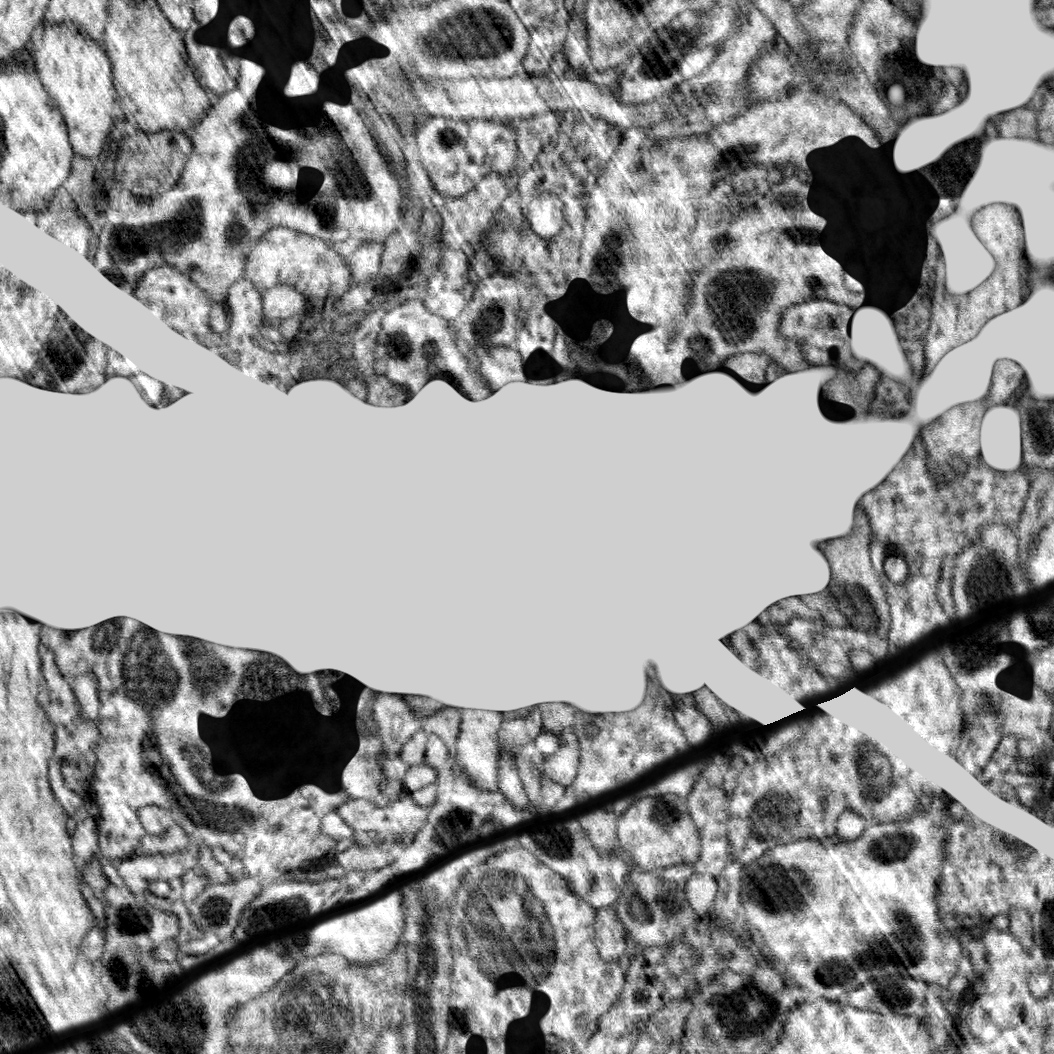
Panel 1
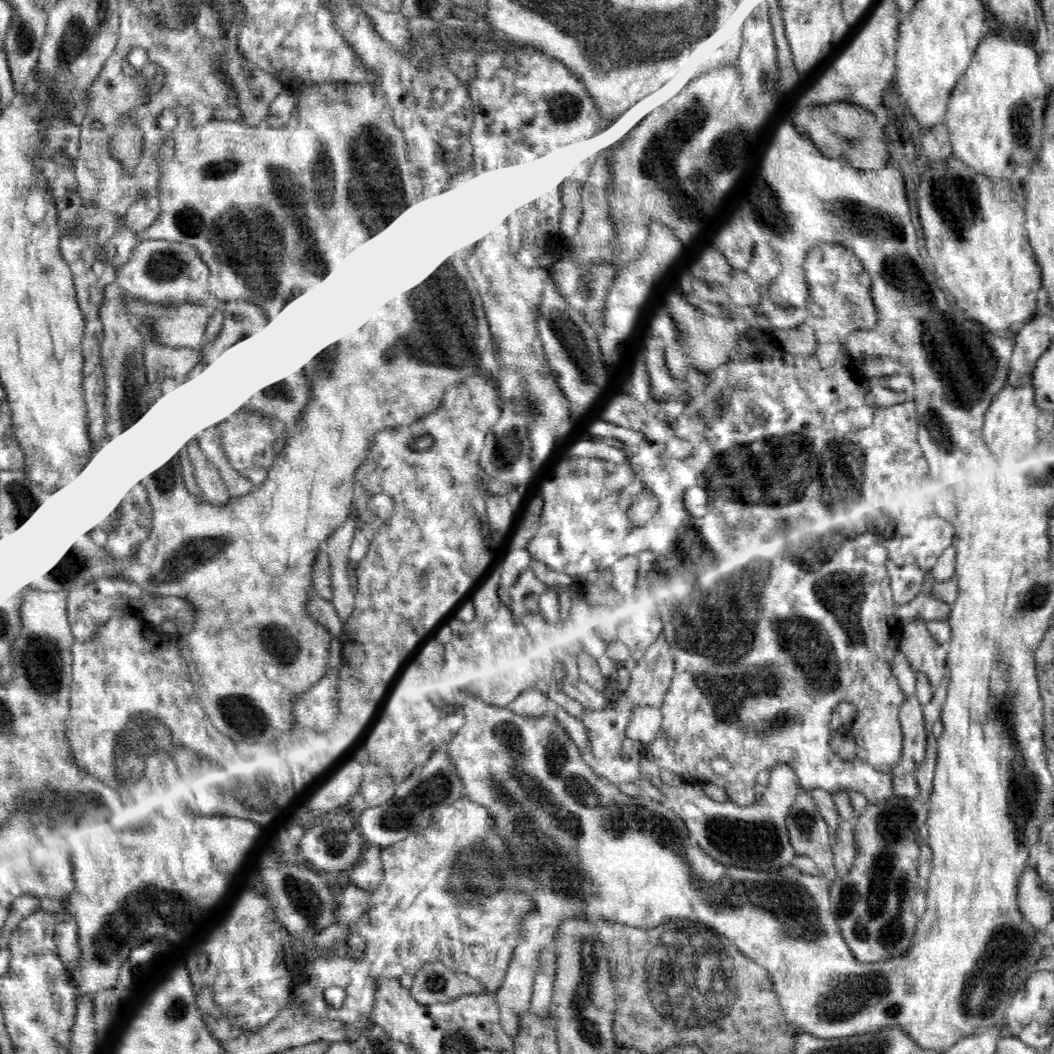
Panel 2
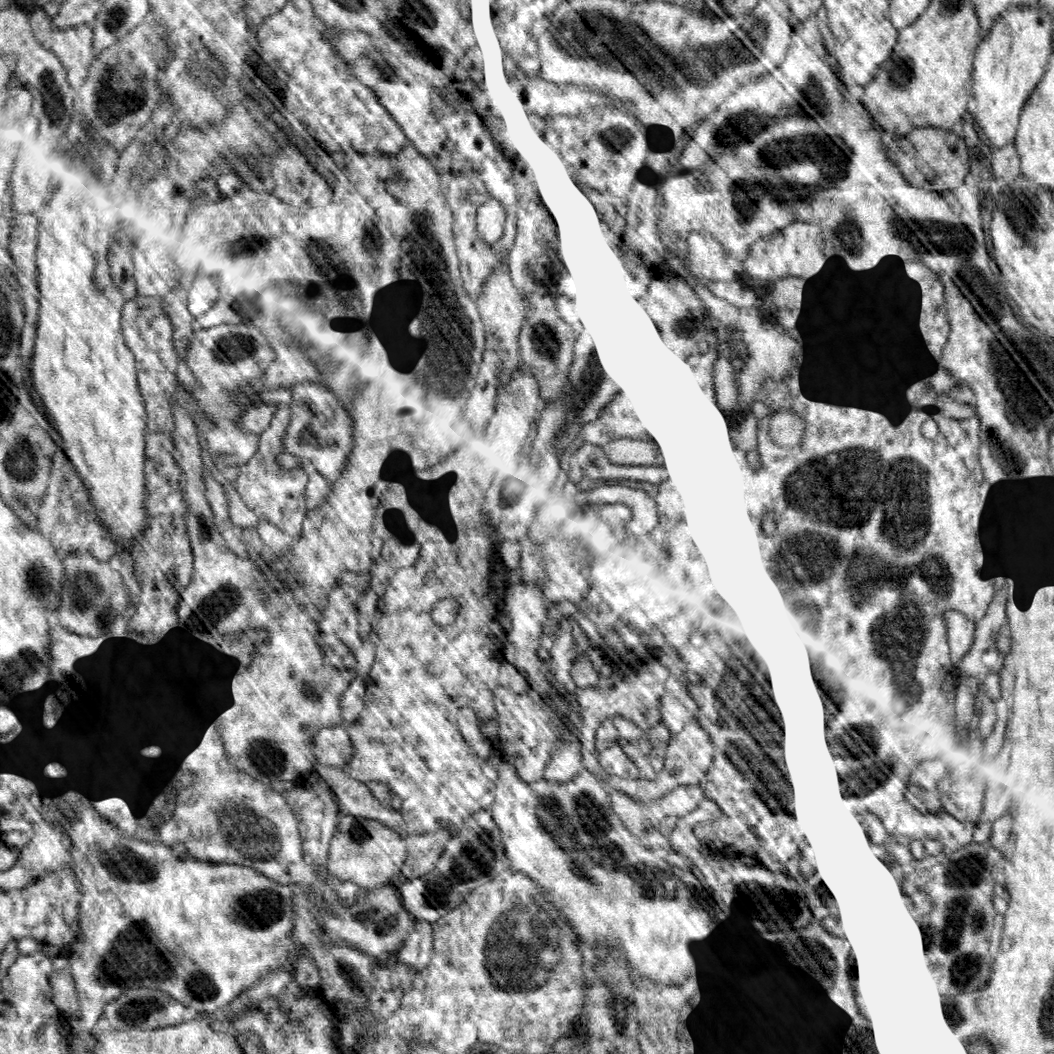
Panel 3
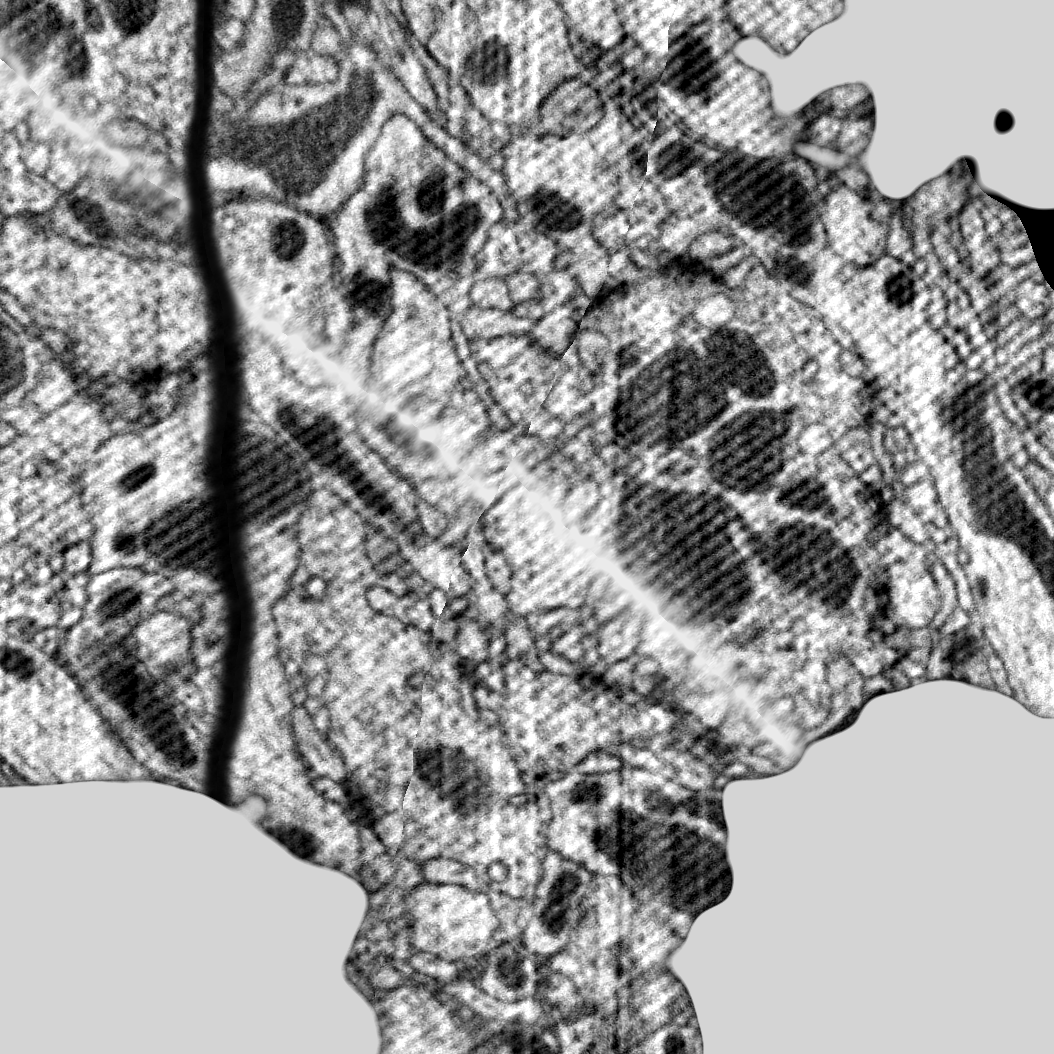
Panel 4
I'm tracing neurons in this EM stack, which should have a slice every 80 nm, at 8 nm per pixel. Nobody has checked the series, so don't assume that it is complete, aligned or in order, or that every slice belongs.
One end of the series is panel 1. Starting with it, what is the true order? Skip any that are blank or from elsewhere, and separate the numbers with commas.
1, 3, 2, 4

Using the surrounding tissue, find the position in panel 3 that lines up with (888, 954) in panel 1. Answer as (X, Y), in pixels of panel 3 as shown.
(143, 973)

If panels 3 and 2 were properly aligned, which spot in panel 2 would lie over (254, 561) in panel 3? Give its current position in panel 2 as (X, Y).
(221, 512)

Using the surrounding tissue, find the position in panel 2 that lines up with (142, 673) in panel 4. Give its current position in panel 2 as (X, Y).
(143, 348)

